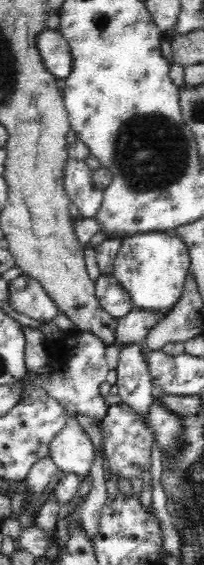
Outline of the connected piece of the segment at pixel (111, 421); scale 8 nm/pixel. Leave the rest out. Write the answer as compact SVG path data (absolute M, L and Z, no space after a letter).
M127 402L114 404L107 409L107 414L101 422L100 431L102 432L102 443L109 467L109 477L117 482L117 479L125 479L133 483L133 477L141 479L141 473L145 467L151 467L151 445L154 437L152 430L141 415L136 413Z

